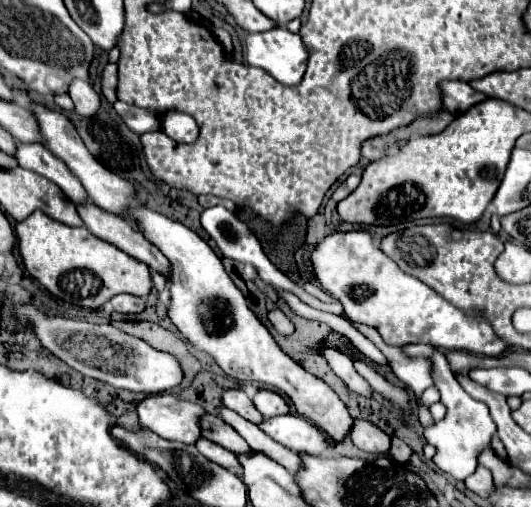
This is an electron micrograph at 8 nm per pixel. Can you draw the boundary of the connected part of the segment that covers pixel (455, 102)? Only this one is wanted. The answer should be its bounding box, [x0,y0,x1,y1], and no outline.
[441,81,487,113]

